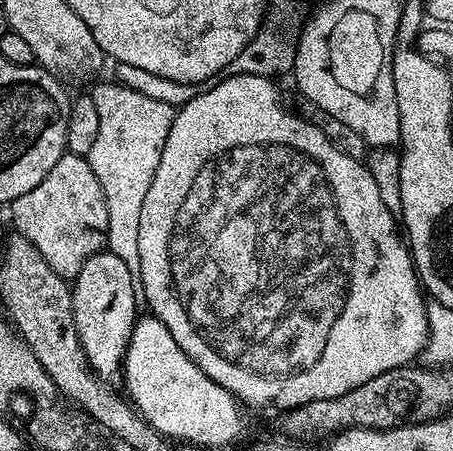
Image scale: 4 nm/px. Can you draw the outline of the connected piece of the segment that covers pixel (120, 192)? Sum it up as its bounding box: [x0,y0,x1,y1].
[86,85,175,283]

